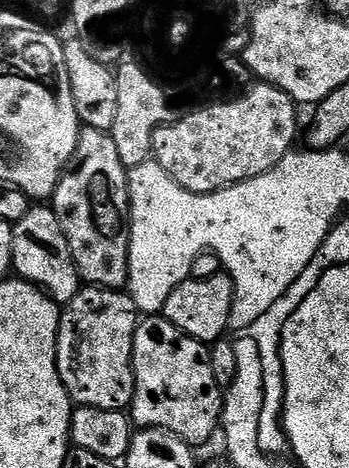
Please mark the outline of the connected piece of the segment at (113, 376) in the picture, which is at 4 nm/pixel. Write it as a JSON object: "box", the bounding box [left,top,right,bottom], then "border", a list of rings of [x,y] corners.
{"box":[58,286,140,411],"border":[[[83,286],[58,320],[58,372],[75,404],[126,411],[134,402],[134,334],[140,312],[125,290]]]}

